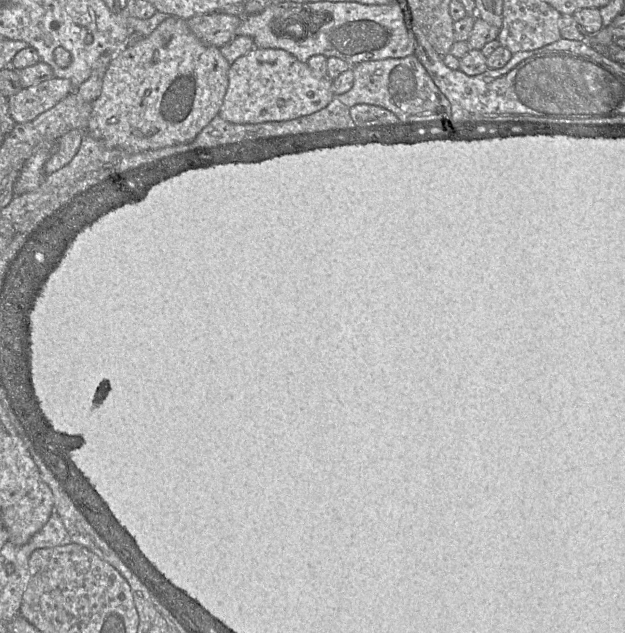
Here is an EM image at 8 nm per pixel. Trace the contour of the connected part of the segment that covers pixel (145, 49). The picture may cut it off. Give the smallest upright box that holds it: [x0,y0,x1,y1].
[85,16,230,153]

